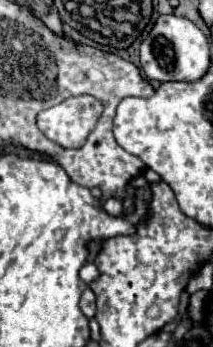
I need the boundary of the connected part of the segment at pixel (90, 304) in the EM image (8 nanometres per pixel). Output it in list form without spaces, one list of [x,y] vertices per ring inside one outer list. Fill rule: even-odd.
[[[87,288],[80,299],[80,308],[87,318],[92,318],[96,314],[96,296],[90,288]]]

